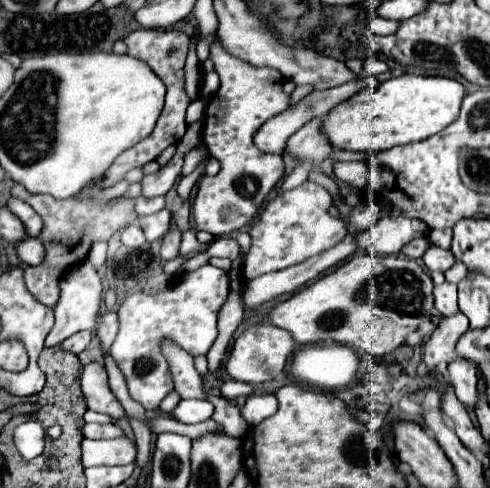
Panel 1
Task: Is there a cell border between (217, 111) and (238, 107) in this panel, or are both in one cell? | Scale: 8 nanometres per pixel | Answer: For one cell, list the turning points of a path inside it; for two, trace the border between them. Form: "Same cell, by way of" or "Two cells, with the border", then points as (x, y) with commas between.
Same cell, by way of (228, 110)

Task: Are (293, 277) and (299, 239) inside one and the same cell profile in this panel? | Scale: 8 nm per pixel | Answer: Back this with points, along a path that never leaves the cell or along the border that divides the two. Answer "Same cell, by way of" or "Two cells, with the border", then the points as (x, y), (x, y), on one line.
Two cells, with the border (254, 279), (265, 273), (280, 271), (293, 265), (304, 263), (307, 259), (320, 255), (323, 251), (328, 251), (339, 243)

